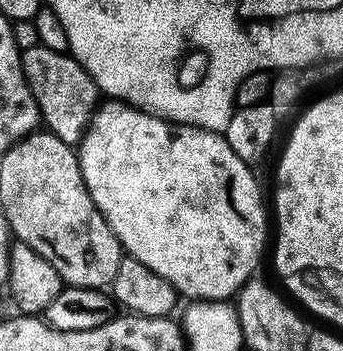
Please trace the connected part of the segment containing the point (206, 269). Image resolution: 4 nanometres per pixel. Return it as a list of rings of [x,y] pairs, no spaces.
[[[118,101],[100,102],[91,124],[87,126],[87,132],[83,140],[77,144],[77,154],[81,173],[97,209],[105,217],[105,221],[113,229],[113,233],[119,238],[124,252],[130,258],[141,261],[141,265],[149,265],[157,277],[165,277],[169,285],[175,287],[180,296],[188,295],[191,301],[227,301],[238,292],[239,288],[256,274],[259,267],[259,258],[263,255],[263,246],[269,243],[269,211],[263,208],[263,195],[259,192],[259,183],[255,180],[252,168],[227,143],[226,138],[218,131],[206,131],[200,127],[190,127],[184,123],[168,123],[165,119],[158,119],[156,115],[150,115],[144,111],[138,111],[130,103]]]

